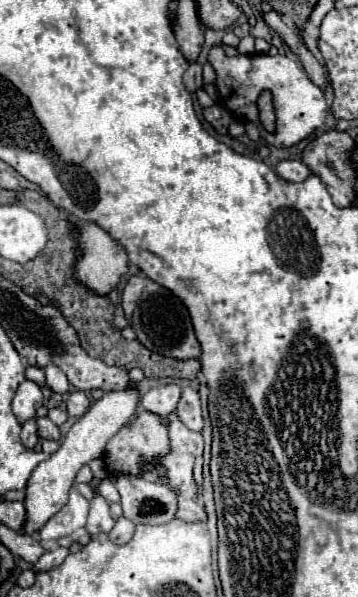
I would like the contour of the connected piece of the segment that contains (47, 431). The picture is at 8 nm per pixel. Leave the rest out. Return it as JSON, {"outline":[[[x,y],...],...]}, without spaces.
{"outline":[[[45,416],[45,418],[37,418],[37,432],[41,438],[51,438],[51,440],[59,440],[59,428]]]}

